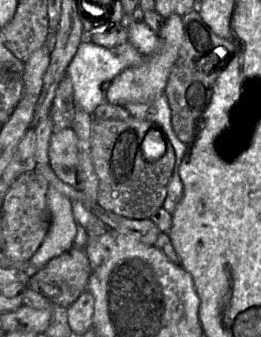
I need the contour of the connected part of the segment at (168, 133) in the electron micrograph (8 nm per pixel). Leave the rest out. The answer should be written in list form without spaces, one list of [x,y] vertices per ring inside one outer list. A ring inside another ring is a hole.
[[[165,93],[150,103],[129,103],[125,107],[132,118],[150,121],[160,128],[174,148],[175,163],[177,161],[181,163],[187,150],[187,144],[180,141],[174,133],[171,122],[171,109]]]

